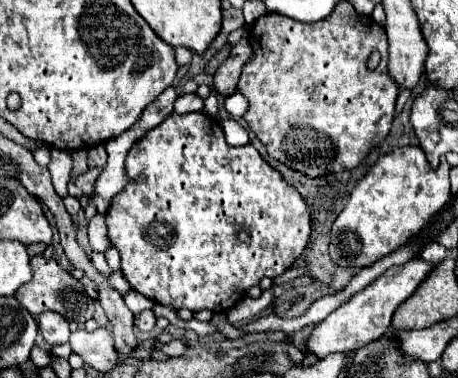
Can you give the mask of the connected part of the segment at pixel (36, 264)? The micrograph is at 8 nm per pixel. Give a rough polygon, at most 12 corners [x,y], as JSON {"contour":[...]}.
{"contour":[[54,258],[30,260],[34,278],[16,298],[34,316],[94,316],[84,284]]}

